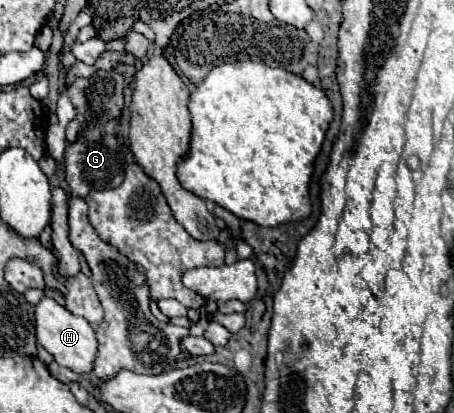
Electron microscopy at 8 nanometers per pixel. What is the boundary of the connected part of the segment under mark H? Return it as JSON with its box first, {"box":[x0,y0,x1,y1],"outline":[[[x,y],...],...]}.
{"box":[36,296,98,374],"outline":[[[44,296],[40,304],[36,306],[36,340],[54,356],[58,364],[74,370],[76,374],[92,372],[92,364],[96,358],[96,348],[98,348],[94,328],[88,324],[86,318],[74,316],[72,312],[68,312],[64,306],[60,306],[48,296]]]}

